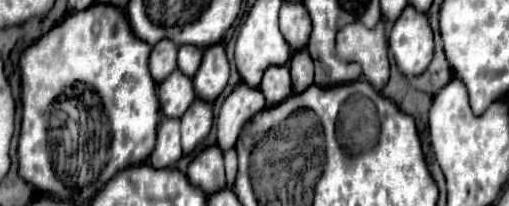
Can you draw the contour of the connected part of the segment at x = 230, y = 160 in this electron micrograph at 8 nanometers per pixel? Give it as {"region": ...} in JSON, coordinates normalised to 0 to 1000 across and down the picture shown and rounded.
{"region":[[[448,718],[440,728],[440,806],[444,806],[444,864],[448,864],[448,903],[456,903],[460,864],[464,864],[464,816],[468,816],[468,757],[464,757],[464,718]]]}

